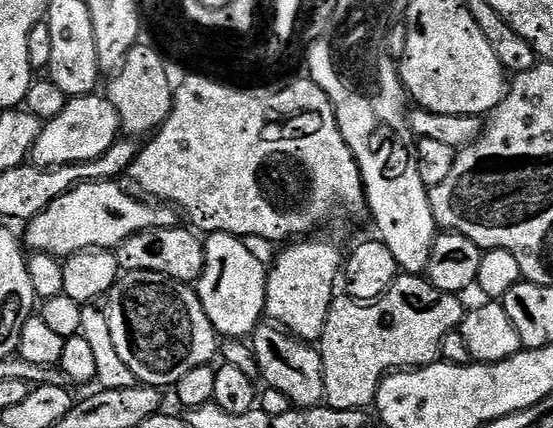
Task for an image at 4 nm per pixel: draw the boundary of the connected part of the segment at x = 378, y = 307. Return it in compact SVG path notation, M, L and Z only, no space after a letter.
M401 275L377 301L355 301L347 295L332 298L332 306L326 315L326 327L322 331L318 348L322 355L322 367L326 379L324 400L329 409L367 410L376 400L380 382L393 371L407 371L413 367L433 364L440 357L442 339L447 333L459 330L464 322L466 305L454 293L438 291L431 281L420 275Z

